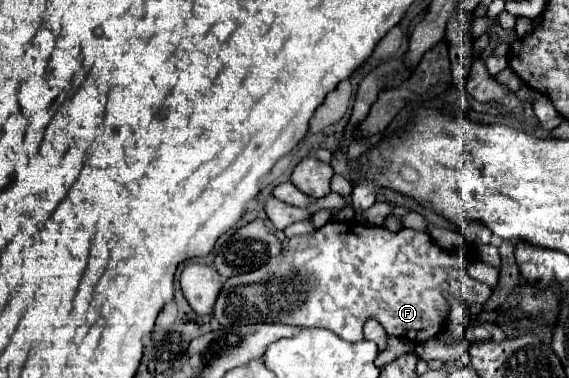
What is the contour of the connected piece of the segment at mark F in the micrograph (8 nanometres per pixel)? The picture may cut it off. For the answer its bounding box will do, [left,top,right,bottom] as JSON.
[213,222,491,344]

